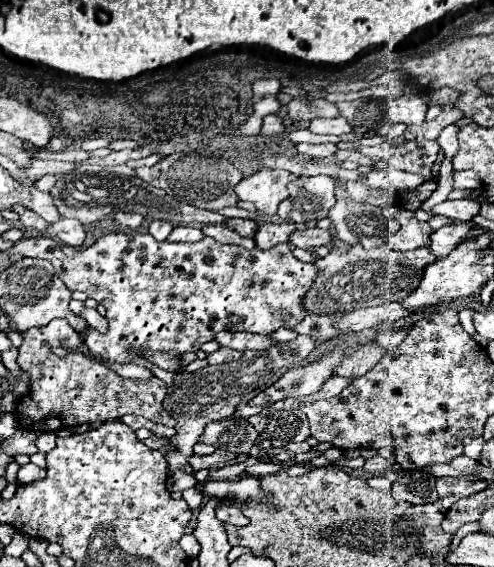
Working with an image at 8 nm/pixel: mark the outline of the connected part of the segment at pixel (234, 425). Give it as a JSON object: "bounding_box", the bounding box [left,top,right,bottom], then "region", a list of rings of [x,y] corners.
{"bounding_box":[201,417,259,453],"region":[[[233,417],[223,421],[211,421],[205,427],[201,441],[211,443],[217,449],[227,449],[233,453],[249,453],[257,437],[259,433],[253,429],[251,423],[247,423],[247,419]]]}

